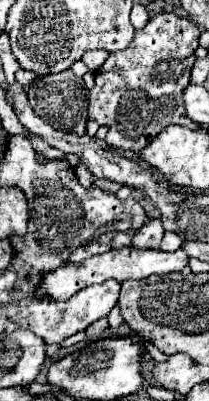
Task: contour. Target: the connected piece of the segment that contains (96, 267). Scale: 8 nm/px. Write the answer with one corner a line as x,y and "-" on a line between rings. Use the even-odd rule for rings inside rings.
132,247
112,249
108,253
88,257
82,263
66,263
62,267
58,267
54,273
48,273
42,281
42,285
38,285
38,289
34,289
34,297
50,299
50,301
68,301
80,289
98,285
108,279
116,279
118,283
128,281
128,279
146,279
154,273
166,275
166,273
180,271
184,265
188,265
188,257
186,257
184,249
178,249
176,253
164,253
160,249
132,249

